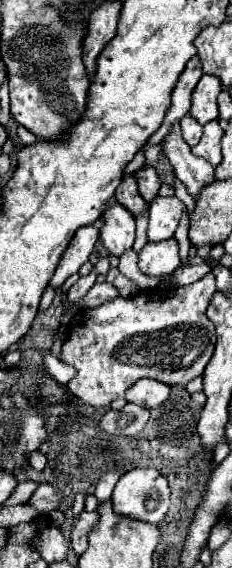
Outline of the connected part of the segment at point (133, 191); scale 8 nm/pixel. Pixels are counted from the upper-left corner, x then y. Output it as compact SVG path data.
M124 175L122 183L116 189L116 199L118 203L122 203L122 207L126 207L134 217L148 211L148 203L138 195L138 187L136 187L136 179L132 175Z

